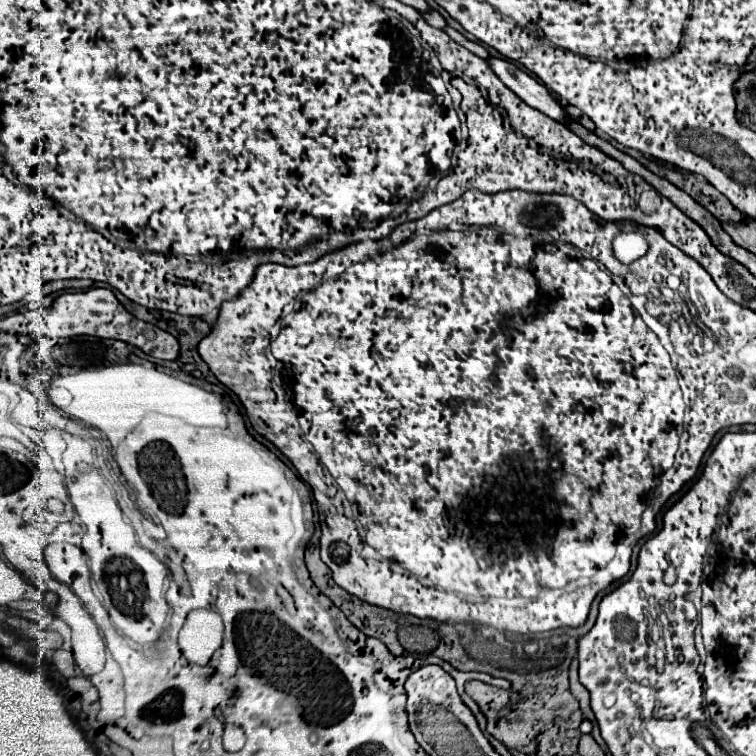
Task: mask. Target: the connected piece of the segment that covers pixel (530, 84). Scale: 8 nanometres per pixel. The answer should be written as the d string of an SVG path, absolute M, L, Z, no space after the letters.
M488 57L486 63L490 65L490 69L498 75L498 79L512 89L522 101L526 101L530 107L546 113L548 117L564 123L564 119L568 117L566 111L550 97L548 89L544 85L540 85L536 79L532 79L528 73L524 73L522 69L518 69L512 61L508 59L498 59L498 57Z

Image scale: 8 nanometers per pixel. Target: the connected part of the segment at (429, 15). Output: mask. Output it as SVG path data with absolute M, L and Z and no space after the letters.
M430 9L430 11L424 11L422 13L422 17L432 25L432 27L438 27L438 29L446 29L448 27L448 23L446 23L446 19L436 11L436 9Z

